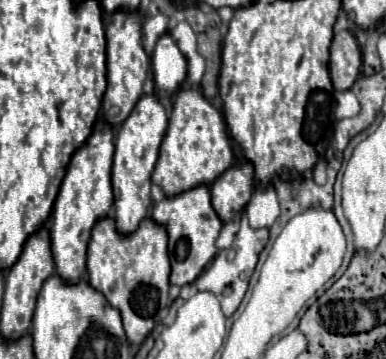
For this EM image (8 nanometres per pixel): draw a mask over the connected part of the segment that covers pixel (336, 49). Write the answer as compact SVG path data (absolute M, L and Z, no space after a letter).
M340 31L332 39L330 47L330 79L336 91L346 91L354 85L356 77L360 75L362 67L362 53L356 43L356 37L350 31Z

